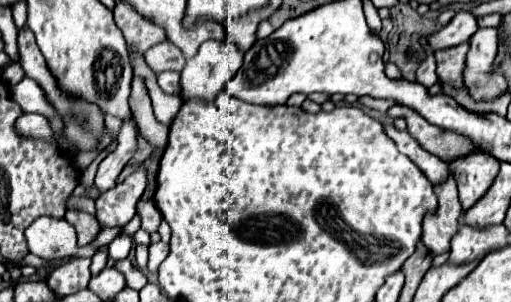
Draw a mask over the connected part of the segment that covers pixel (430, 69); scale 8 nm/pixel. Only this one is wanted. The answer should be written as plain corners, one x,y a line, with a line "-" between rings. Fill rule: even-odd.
421,38
420,43
424,48
426,57
420,62
418,69
416,69
416,83
424,85
424,87
432,87
438,81
434,51
428,46
425,38

